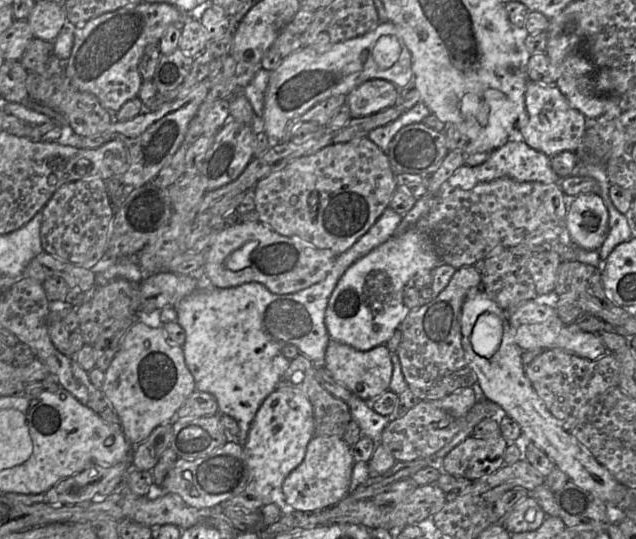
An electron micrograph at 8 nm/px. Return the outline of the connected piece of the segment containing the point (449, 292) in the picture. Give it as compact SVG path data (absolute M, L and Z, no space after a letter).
M463 266L455 271L449 284L433 300L419 308L410 310L399 326L402 337L396 354L400 360L402 373L411 392L420 400L435 401L457 390L471 387L476 383L476 375L465 360L461 343L461 310L465 299L472 291L481 288L481 272L474 266Z

